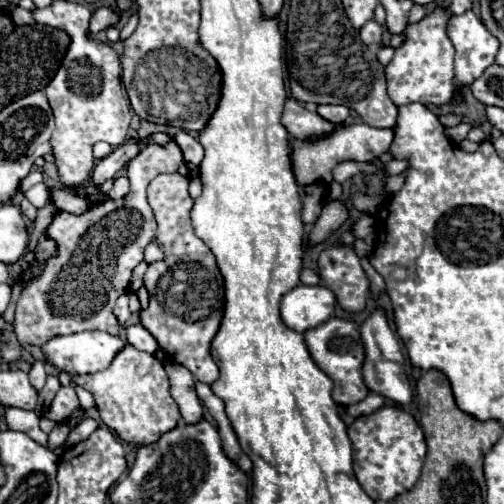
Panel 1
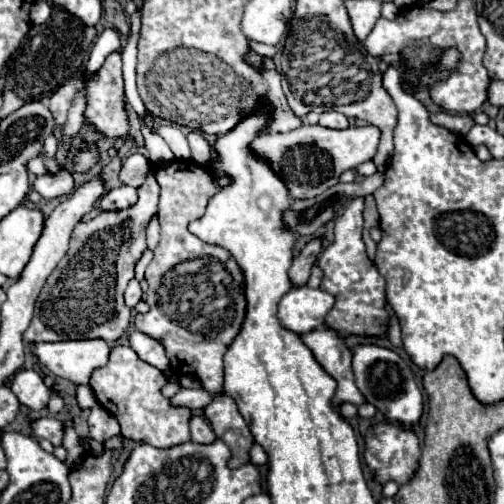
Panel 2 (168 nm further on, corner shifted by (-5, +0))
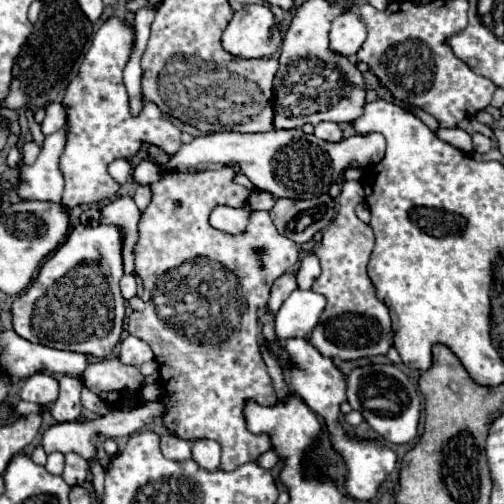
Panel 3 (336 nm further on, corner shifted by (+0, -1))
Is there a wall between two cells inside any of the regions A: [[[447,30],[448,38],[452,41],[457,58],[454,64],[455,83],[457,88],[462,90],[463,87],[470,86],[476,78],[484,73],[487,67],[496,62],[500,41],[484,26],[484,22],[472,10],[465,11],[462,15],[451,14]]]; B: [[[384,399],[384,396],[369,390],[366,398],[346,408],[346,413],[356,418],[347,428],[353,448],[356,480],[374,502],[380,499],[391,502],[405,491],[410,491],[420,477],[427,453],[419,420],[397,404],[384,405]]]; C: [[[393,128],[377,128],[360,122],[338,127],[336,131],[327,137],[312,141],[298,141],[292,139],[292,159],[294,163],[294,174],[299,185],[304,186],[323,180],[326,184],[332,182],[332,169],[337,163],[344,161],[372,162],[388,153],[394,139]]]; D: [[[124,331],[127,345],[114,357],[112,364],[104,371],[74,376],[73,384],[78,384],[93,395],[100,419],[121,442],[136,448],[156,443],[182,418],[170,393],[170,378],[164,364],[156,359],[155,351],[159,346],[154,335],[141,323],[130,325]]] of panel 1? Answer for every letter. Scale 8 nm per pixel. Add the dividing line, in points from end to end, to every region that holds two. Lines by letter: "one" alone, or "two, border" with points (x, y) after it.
A: one
B: two, border (383, 405), (368, 414), (356, 418)
C: one
D: two, border (127, 344), (141, 350), (154, 354)

